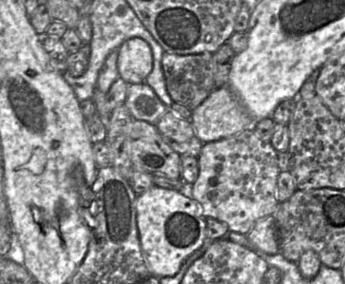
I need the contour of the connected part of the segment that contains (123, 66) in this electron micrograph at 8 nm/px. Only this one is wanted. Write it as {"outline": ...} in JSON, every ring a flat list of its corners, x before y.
{"outline":[[130,38,118,48,118,73,128,85,145,83,152,68,152,51,149,44,143,39]]}

